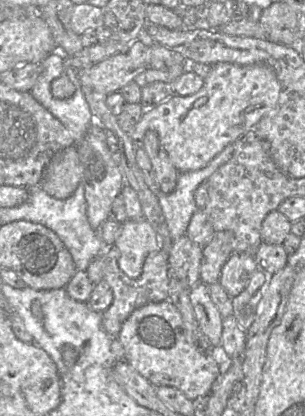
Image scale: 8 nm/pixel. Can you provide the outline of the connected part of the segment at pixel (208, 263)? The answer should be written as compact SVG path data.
M225 230L215 232L210 242L203 247L203 254L200 265L200 282L211 285L219 281L223 265L234 253L235 235L232 231Z

